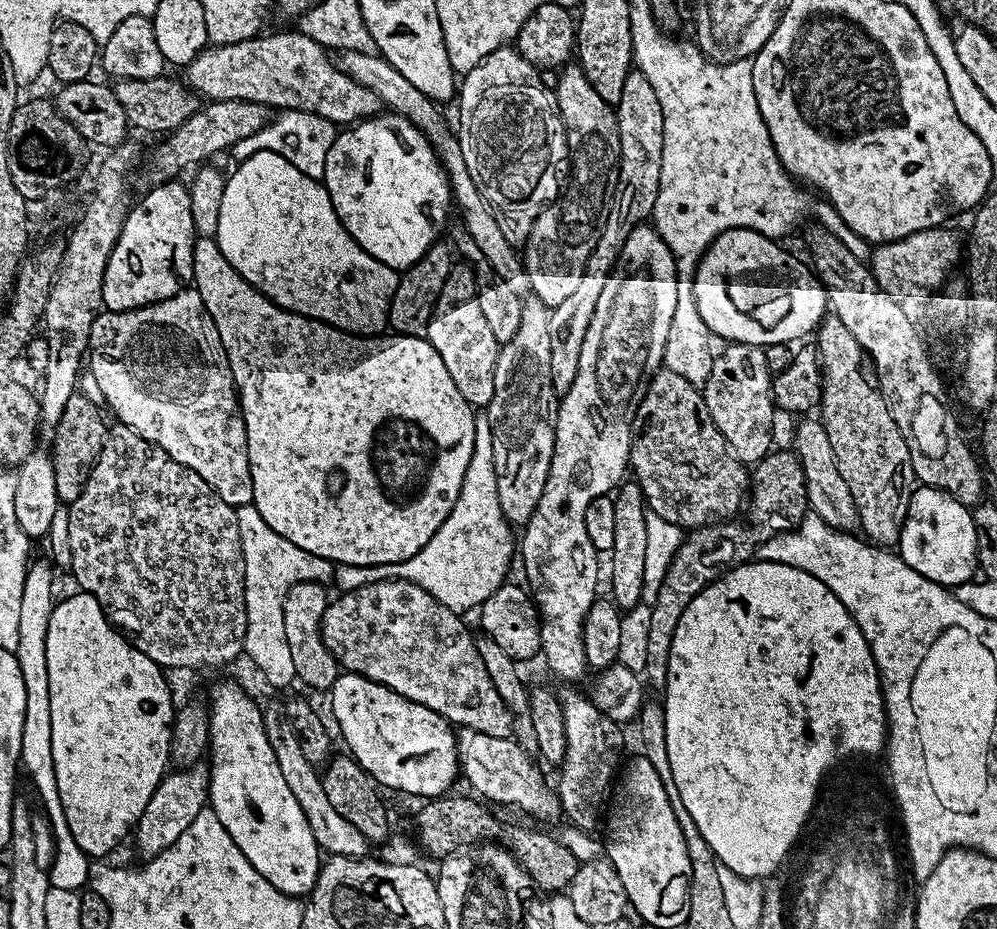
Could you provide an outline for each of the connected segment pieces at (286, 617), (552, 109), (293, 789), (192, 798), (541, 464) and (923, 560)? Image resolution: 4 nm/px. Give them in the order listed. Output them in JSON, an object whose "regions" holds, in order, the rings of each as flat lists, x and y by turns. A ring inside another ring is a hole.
{"regions":[[[296,583,292,586,283,600,283,626,290,654,293,655,297,679,312,688,327,691,336,681,340,667,330,654,320,632,321,618,330,603,325,591,327,589,318,583]],[[505,46,494,50,494,54,490,54,482,62,478,62,478,66,474,66,474,70,463,73,458,84,458,101,460,100,460,128,458,124,458,135,462,146,462,158,466,158,466,166,470,166,470,178,474,178,478,190,482,190,482,198,486,198,486,202,490,202,490,206,498,218,498,226,502,226,503,232,506,233,506,238,510,238,510,242,517,246,523,245,527,241,529,234,532,233,532,227,538,218,538,214,542,214,542,210,547,208,549,203,560,195,562,191,560,167,563,164,565,167,570,156,568,135,564,129,564,119,560,116,556,93,549,85,548,88,544,85,544,80,540,76,543,76,541,69,537,68,535,64,531,64,521,52,516,51,515,47]],[[265,707,263,713,266,738,270,738,270,746,274,746,274,758,278,758,278,767,282,769,282,779,286,782,286,786,290,786,290,794,294,794,298,806,302,806,302,814,306,814,306,822,310,822,310,830,317,844,329,857,363,857,367,853,364,851,370,848,369,840,364,837,362,830,358,830,353,823,346,822,346,818,342,818,342,814,334,810,330,797,326,795,321,773,317,765,312,764,303,756,298,734,294,734,294,726,290,726,290,718,286,718,283,707]],[[207,763,192,764,189,768,172,770,160,781,160,785,150,794,150,802,146,802,146,810,138,818,134,829,136,848,144,855,145,861,153,860,162,850,174,846,178,842,178,834,198,818,198,814,208,804,208,781,210,768]],[[535,298,525,299,518,334,514,334,514,338,510,338,510,342,499,345,494,356,496,361,494,398,489,402,486,412,491,417,490,430,494,450,494,474,498,482,498,502,502,506,502,514,513,526,527,524,534,514,534,510,538,506,538,498,542,498,546,478,550,474,550,458,554,454,558,394,552,389,552,379,550,378,551,317,549,305,543,304,541,300]],[[917,487,910,498,910,506,902,526,898,554,909,566,918,570,918,574,939,584,955,586,971,581,978,565,976,563,976,535,969,505,958,502,940,488]]]}

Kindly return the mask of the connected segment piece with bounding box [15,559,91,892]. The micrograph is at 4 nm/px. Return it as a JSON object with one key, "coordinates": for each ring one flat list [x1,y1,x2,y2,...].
{"coordinates":[[47,559,29,563,26,582,22,586,22,611,18,617,18,646,15,653,22,666,22,682,26,690,26,718,23,722,21,765,26,768,46,810,52,832,56,838,56,854,48,864,51,887,70,891,83,889,89,874,89,857,74,841,66,823,61,795,58,794,56,767,53,764,53,723,50,722,50,678,46,666,46,630,50,630,50,614,54,607,52,600,52,572,54,568]]}

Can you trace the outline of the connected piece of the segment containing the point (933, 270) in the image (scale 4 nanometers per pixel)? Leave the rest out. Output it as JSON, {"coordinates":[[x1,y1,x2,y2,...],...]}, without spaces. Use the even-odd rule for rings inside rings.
{"coordinates":[[952,226,927,228,901,240,892,240,888,244,877,244,871,251,870,267,873,276,885,292,893,294,928,291,931,293,933,290,943,289,946,281,953,275,951,274,952,267,959,260,961,263,962,260,960,236,952,229]]}

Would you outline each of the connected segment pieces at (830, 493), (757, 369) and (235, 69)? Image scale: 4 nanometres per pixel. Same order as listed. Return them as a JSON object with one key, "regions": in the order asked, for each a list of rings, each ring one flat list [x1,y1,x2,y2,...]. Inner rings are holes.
{"regions":[[[804,418,792,436,791,447,796,457,802,462,802,470,806,478,806,494,809,509,820,516,831,528,851,533,860,523,858,510,854,506,854,498,850,494,850,486,838,474,838,462,834,462,834,450,830,446,830,434,826,434,823,423,819,419]],[[729,343,724,353,717,355,712,361,712,369,708,380,703,384,704,401,710,410,710,418,718,426,718,430,726,438,729,448,736,453,737,458,745,466,755,464,773,451,772,444,772,412,774,413,774,401,772,399,772,377,764,357,764,348,755,344]],[[293,30,293,32,272,32,269,36,267,36,267,34,261,34,251,38,240,38,235,42,220,42,217,44,220,44,217,48,215,48,215,46,205,48,203,52,198,53,198,55,186,66,186,72,188,72,188,76,186,75,186,83,188,87,205,101,245,100,246,102,258,102,259,104,264,104,270,110,313,112,322,118,326,118,331,124,337,126,351,126,361,120,367,120,381,111,382,103,378,94,374,94,374,90,370,90,366,86,362,86,362,82,355,80,348,72,343,72,342,69,338,67,337,61,333,59,333,57,331,60,331,58,328,57,331,55,329,55,318,42,314,42,314,38,307,36,305,32,299,30]]]}

